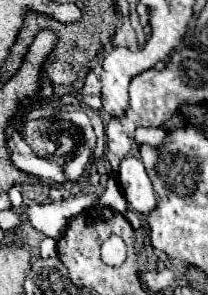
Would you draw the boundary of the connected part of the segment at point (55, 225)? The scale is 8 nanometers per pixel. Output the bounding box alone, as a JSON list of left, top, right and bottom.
[25,198,75,238]

